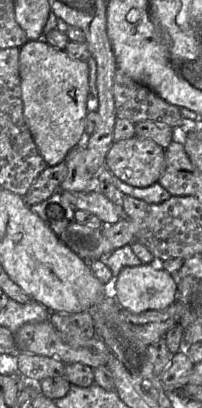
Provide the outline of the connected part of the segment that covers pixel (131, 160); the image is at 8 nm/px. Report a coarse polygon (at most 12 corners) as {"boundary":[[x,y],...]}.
{"boundary":[[148,138],[114,141],[105,164],[128,185],[148,187],[165,149]]}

